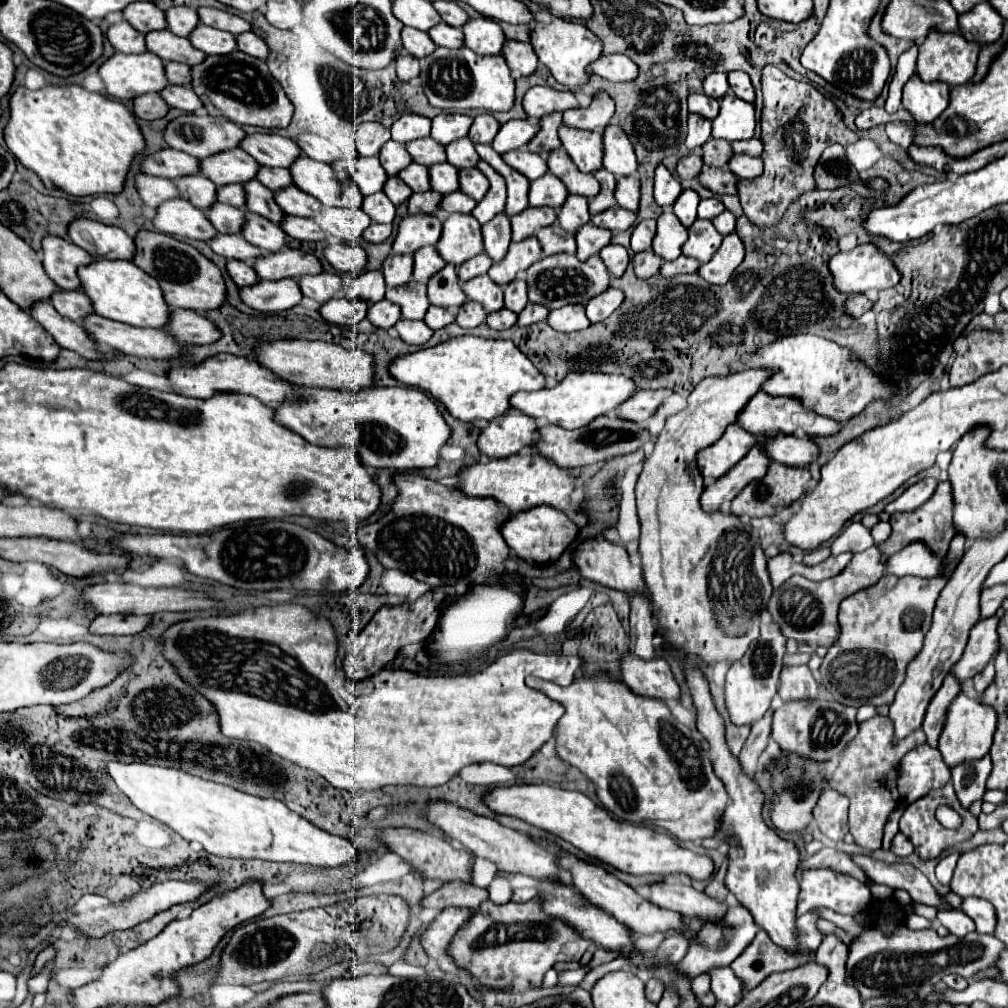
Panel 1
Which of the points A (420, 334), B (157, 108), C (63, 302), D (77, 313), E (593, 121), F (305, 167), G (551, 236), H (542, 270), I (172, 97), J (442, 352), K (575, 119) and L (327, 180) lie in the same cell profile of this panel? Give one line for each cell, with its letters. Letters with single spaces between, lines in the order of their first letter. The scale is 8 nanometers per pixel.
A
B
C D
E K
F L
G
H
I
J

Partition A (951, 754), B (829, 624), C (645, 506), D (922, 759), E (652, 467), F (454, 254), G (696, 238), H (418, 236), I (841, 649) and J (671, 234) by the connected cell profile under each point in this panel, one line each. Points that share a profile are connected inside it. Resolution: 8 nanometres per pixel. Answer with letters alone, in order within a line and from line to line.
A
B
C E
D
F
G
H
I
J

